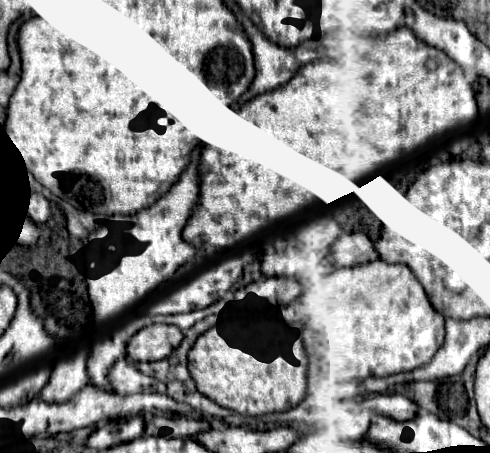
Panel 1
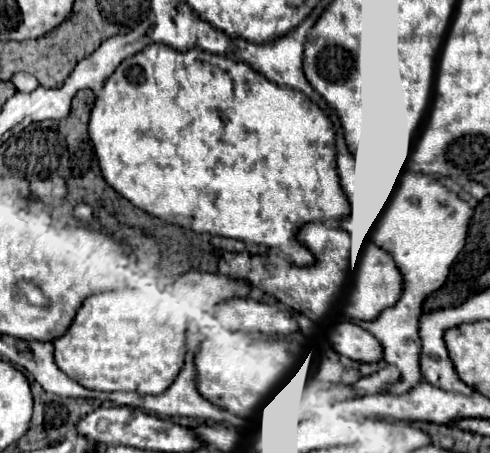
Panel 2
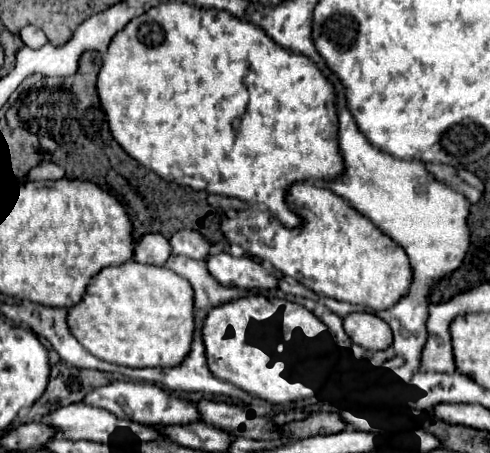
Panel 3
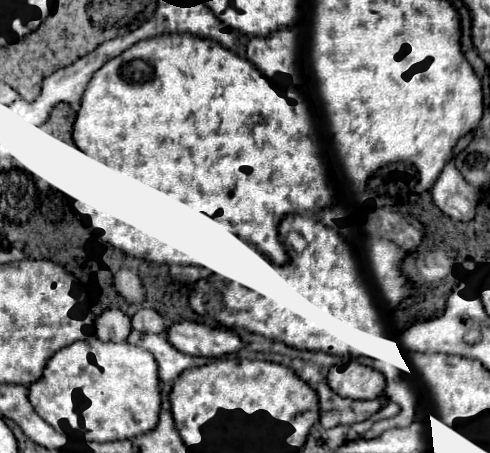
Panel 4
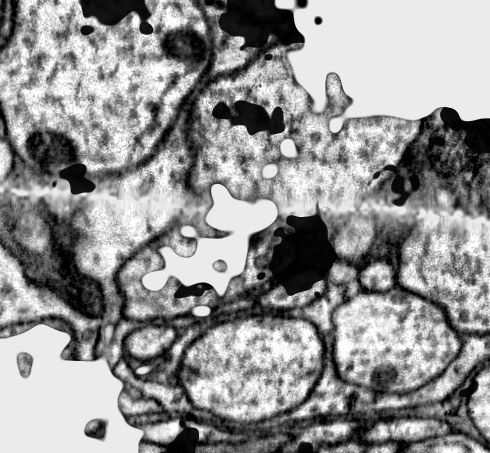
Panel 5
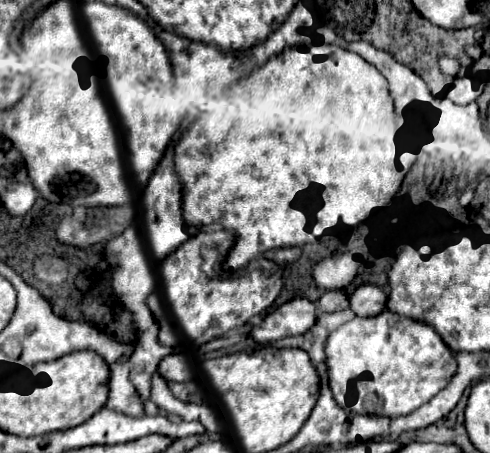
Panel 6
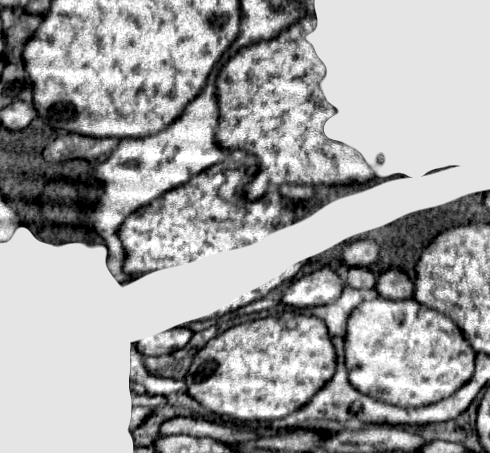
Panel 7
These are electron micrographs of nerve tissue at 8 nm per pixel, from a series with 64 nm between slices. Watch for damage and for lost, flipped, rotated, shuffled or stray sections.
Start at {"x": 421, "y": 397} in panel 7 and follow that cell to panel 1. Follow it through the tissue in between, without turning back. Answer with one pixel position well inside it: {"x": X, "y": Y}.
{"x": 375, "y": 319}

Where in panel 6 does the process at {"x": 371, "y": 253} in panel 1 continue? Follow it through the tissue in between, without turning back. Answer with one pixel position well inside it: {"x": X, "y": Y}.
{"x": 369, "y": 300}

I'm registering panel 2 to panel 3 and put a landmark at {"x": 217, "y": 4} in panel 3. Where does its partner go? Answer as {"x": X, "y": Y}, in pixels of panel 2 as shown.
{"x": 193, "y": 41}

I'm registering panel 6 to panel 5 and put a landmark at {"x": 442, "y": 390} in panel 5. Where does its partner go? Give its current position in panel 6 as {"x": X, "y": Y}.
{"x": 431, "y": 413}

